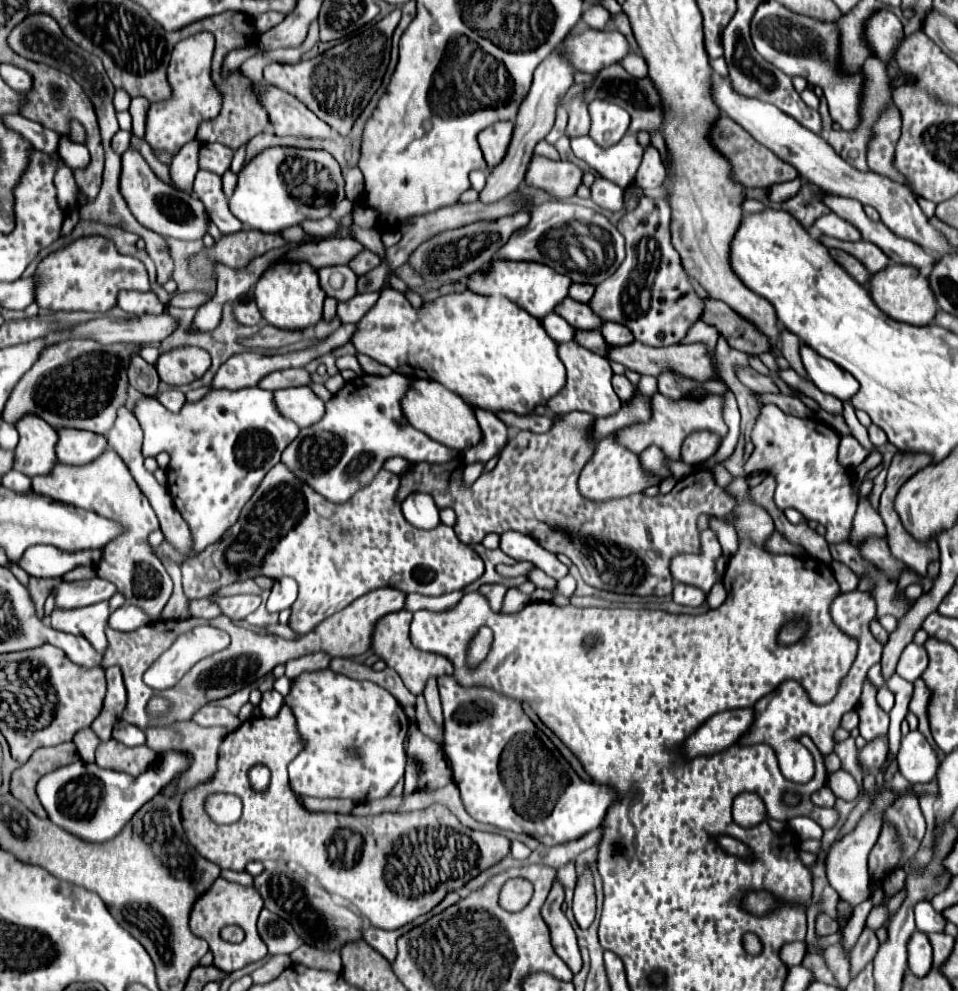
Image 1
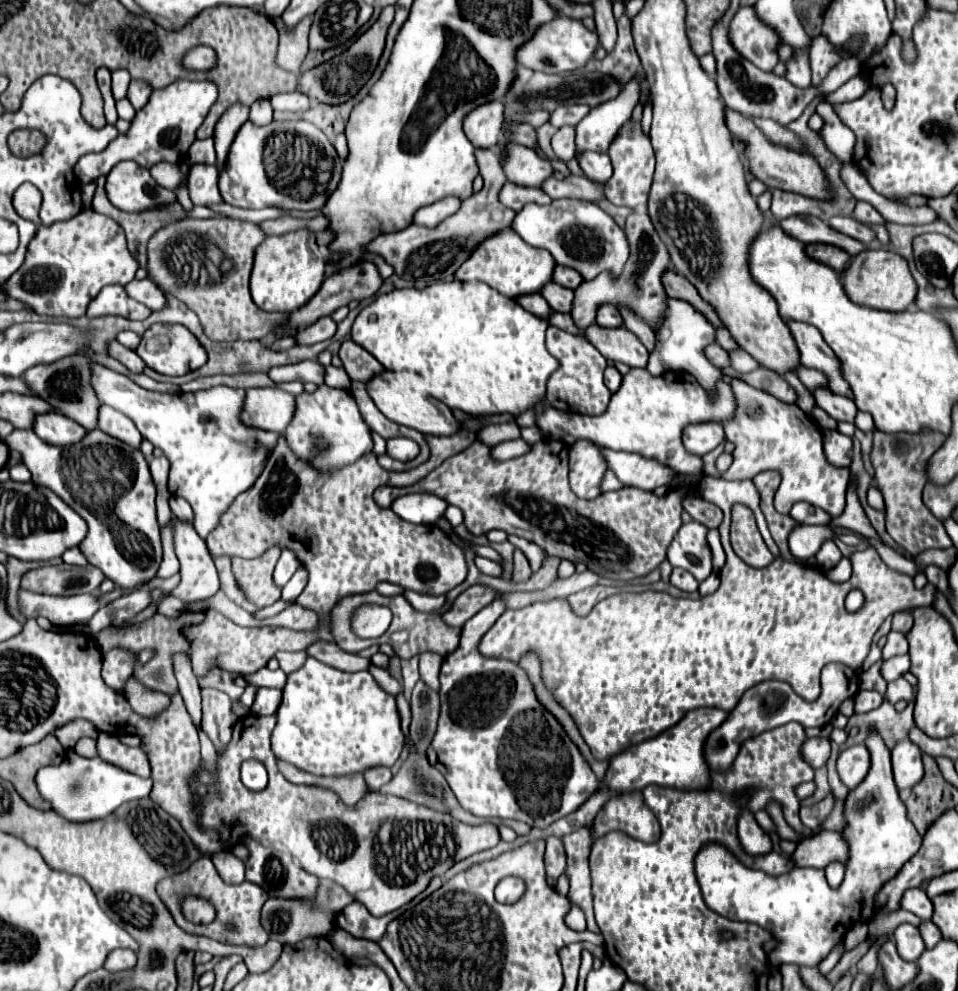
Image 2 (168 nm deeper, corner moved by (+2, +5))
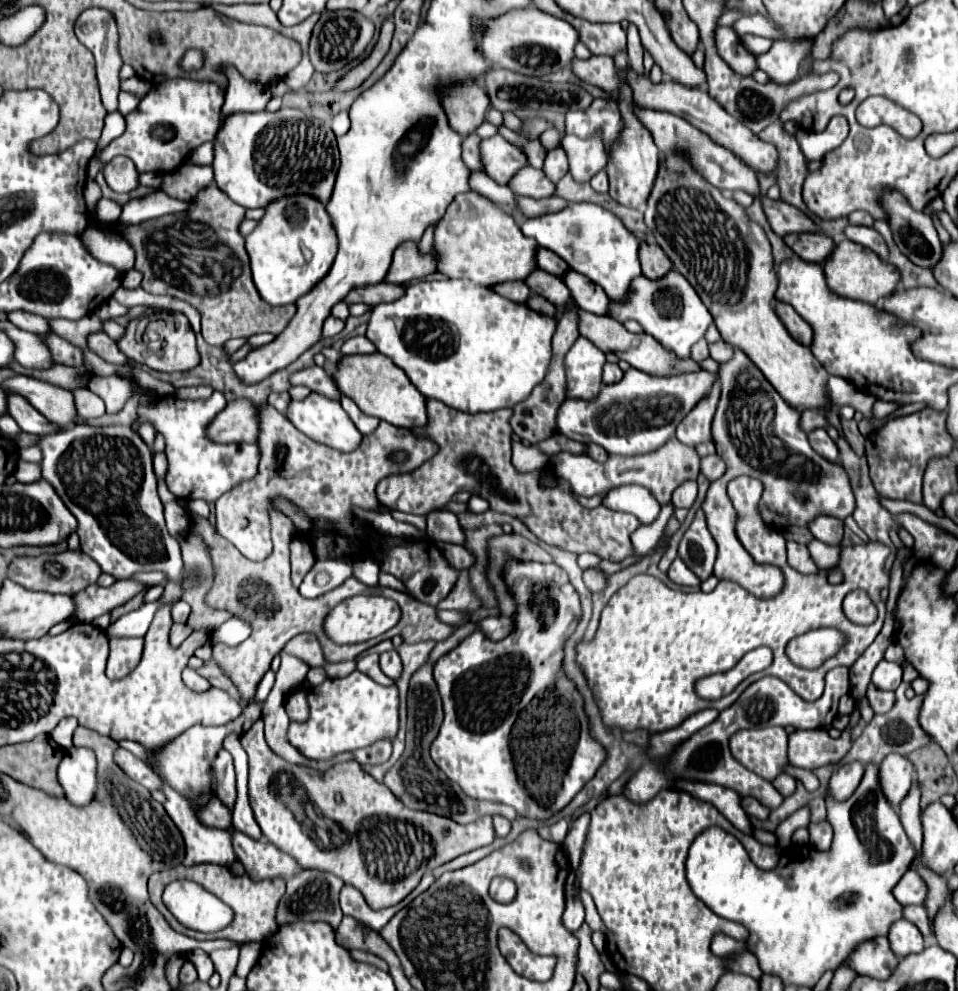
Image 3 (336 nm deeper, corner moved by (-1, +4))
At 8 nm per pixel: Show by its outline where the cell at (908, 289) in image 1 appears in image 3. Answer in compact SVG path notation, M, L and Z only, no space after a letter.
M844 239L840 245L836 245L832 257L824 263L824 273L828 279L828 287L834 293L848 297L848 299L864 301L870 305L876 305L880 299L890 297L900 285L900 271L894 265L880 261L880 257L874 251L870 251L858 243L852 243L848 239Z

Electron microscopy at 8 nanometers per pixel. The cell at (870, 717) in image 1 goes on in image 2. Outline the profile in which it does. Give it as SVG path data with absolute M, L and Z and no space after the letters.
M873 732L869 740L865 742L867 750L871 754L871 768L865 780L849 792L845 798L845 828L841 830L843 840L849 846L849 856L845 862L845 880L841 882L839 888L831 888L825 880L825 872L817 868L799 868L795 866L787 874L781 876L769 876L761 870L753 870L743 866L727 848L723 848L719 842L707 842L701 846L701 850L695 856L695 876L703 894L705 904L713 910L719 912L725 918L739 918L745 922L759 924L761 928L769 930L773 934L773 940L777 946L769 952L769 962L771 966L781 966L781 964L793 964L793 966L815 966L827 954L843 940L847 930L857 924L865 922L869 916L867 908L873 908L875 904L875 894L883 888L885 882L893 880L903 864L917 854L921 848L921 836L915 830L913 822L905 814L905 804L899 798L897 786L893 784L893 772L891 772L891 760L889 760L889 748L885 748L883 740Z

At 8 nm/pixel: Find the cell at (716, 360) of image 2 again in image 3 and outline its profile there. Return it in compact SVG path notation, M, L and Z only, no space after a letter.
M700 339L694 347L692 347L692 359L694 361L704 361L704 359L708 359L710 357L710 351L708 351L708 343L706 343L706 339Z

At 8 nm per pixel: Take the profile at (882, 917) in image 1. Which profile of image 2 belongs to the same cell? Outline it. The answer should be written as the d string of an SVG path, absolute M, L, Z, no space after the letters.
M857 924L857 926L853 926L853 928L847 932L847 936L845 936L845 940L843 940L843 952L853 950L857 944L861 944L861 942L867 938L867 926L869 926L869 924Z

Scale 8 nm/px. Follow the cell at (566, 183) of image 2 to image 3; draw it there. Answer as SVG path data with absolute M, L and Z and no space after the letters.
M530 165L520 169L514 175L514 179L508 183L508 187L516 195L526 195L526 197L536 197L536 199L552 197L556 193L556 183L548 181L548 177L544 177L542 171L534 169Z

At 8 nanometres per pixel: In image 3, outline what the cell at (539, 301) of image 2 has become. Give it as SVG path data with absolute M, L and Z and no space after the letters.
M506 281L494 287L496 293L500 293L502 297L514 301L514 303L526 303L528 297L532 295L532 291L528 289L528 285L524 281Z

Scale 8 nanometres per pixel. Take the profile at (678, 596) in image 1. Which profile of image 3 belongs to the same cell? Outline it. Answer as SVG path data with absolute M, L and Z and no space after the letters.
M676 557L674 563L670 565L668 577L670 577L676 585L686 585L686 587L698 587L698 585L700 585L700 579L696 577L696 573L690 571L680 557Z

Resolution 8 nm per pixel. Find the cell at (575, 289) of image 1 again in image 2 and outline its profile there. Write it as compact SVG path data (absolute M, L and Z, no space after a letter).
M555 264L555 268L553 268L553 282L575 290L583 282L583 278L581 278L581 274L577 274L577 270L561 266L561 264Z

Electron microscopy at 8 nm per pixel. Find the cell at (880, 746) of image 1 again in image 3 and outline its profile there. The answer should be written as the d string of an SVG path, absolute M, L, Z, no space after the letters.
M846 763L846 765L842 765L842 767L838 767L834 771L834 775L830 779L830 785L828 785L828 791L836 799L844 801L856 791L856 787L862 781L862 775L864 775L864 765L860 765L860 763Z

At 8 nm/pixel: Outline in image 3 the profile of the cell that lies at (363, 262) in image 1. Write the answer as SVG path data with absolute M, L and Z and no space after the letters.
M376 283L376 285L362 285L352 289L344 303L352 305L352 303L366 303L370 307L378 305L378 303L388 303L388 301L396 301L400 295L404 295L404 287L402 285L392 285L392 283Z

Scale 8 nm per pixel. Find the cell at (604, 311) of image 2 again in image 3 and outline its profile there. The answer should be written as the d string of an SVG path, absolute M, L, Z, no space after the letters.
M568 271L562 281L566 283L566 287L570 289L572 293L572 299L574 303L584 309L584 311L590 311L594 315L608 315L608 305L610 305L610 299L608 295L604 293L604 289L600 289L600 285L594 285L592 281L588 281L584 275L576 273L576 271Z

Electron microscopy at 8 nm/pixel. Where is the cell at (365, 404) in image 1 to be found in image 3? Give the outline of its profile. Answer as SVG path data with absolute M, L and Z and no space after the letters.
M312 391L302 401L290 401L286 417L292 421L292 425L298 431L302 431L306 437L310 437L316 443L328 445L328 447L344 451L344 453L356 451L360 447L362 433L354 427L352 419L348 419L348 413L342 409L342 405L338 401L334 401L334 399L328 399L328 397L320 395L320 393L316 393L316 391Z

